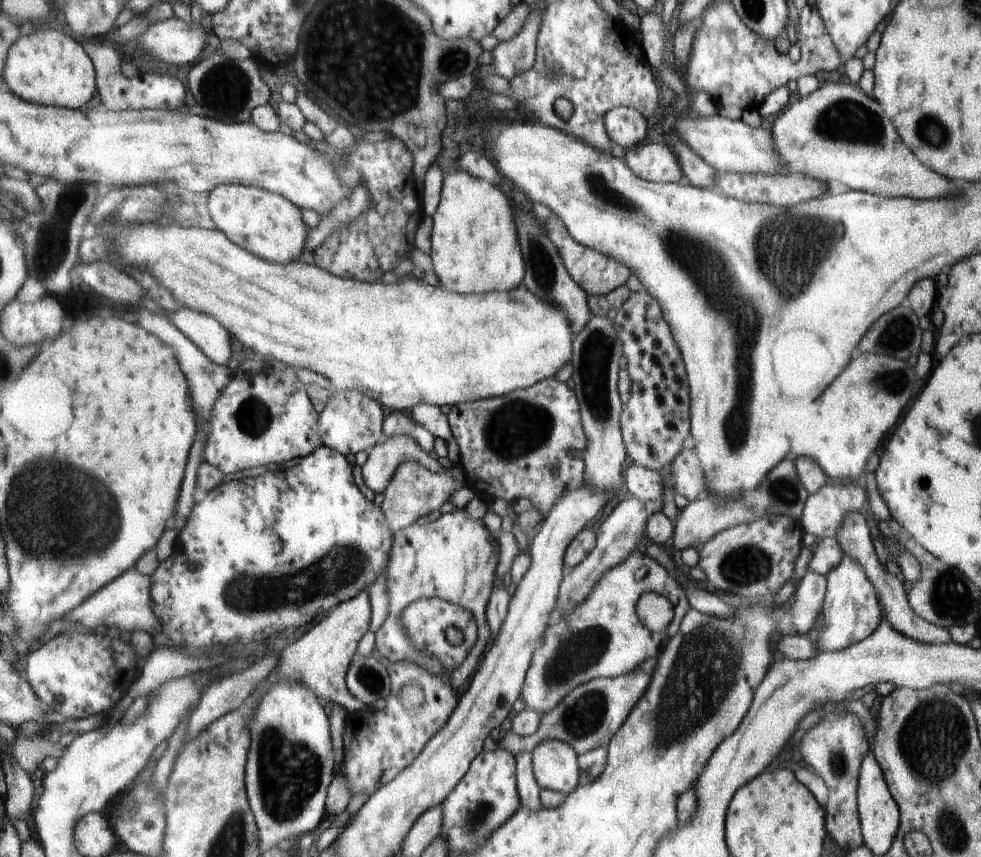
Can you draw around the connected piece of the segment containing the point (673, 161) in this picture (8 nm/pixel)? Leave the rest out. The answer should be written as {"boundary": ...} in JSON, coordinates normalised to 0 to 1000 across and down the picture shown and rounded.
{"boundary":[[[657,165],[638,175],[638,191],[656,210],[670,214],[697,211],[695,195],[689,180],[677,167]]]}

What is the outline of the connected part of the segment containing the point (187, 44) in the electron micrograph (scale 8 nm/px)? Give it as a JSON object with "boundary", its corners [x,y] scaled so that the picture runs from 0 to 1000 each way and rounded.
{"boundary":[[[177,19],[155,28],[139,50],[148,56],[148,63],[163,72],[190,77],[196,76],[205,65],[210,44],[206,32]]]}

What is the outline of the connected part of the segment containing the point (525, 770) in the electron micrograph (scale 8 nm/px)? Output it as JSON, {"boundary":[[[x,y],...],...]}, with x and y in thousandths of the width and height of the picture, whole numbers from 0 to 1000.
{"boundary":[[[530,879],[525,882],[526,886],[526,910],[528,929],[531,943],[545,946],[552,942],[549,931],[550,917],[546,912],[543,902],[541,880]]]}

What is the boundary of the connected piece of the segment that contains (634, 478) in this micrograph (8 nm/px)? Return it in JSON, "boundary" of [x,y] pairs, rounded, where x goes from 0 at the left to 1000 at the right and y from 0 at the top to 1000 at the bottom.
{"boundary":[[[645,540],[636,551],[636,560],[645,585],[671,585],[676,581],[676,550],[666,550]]]}

